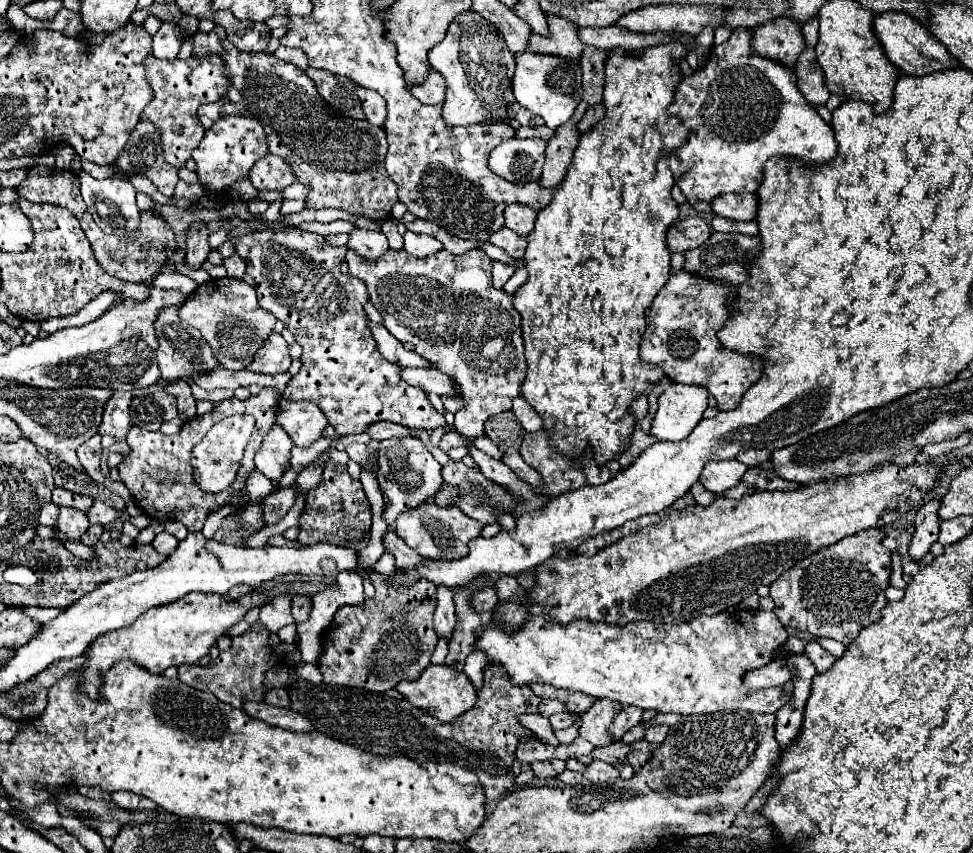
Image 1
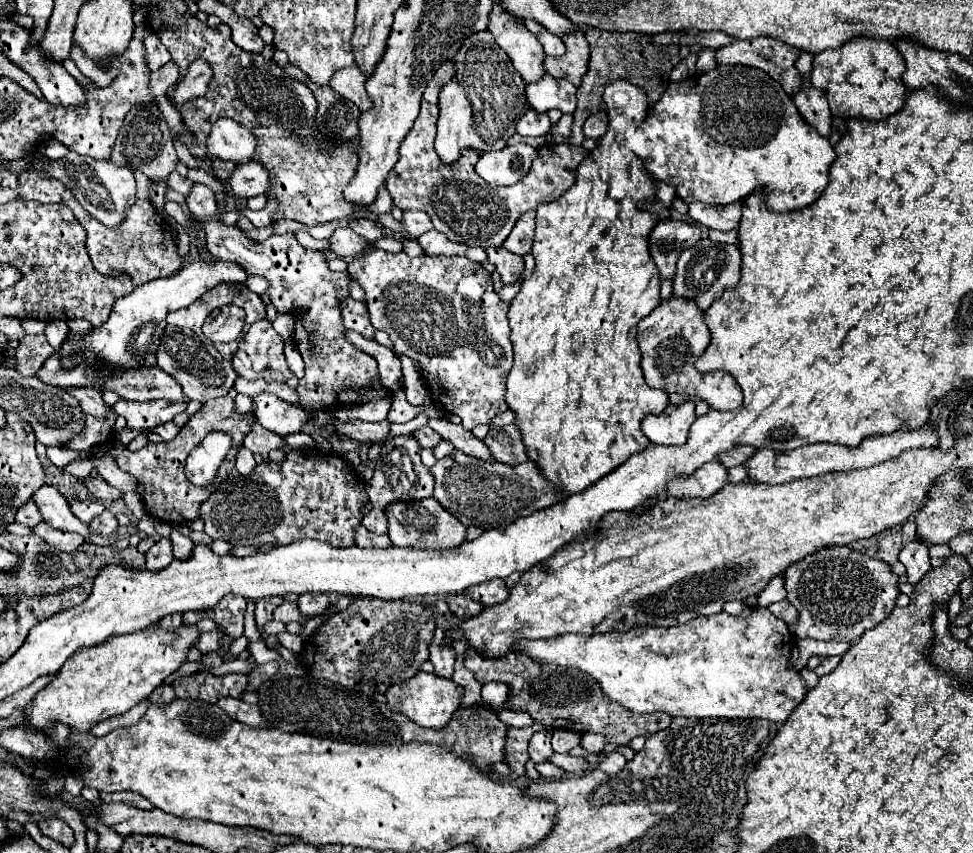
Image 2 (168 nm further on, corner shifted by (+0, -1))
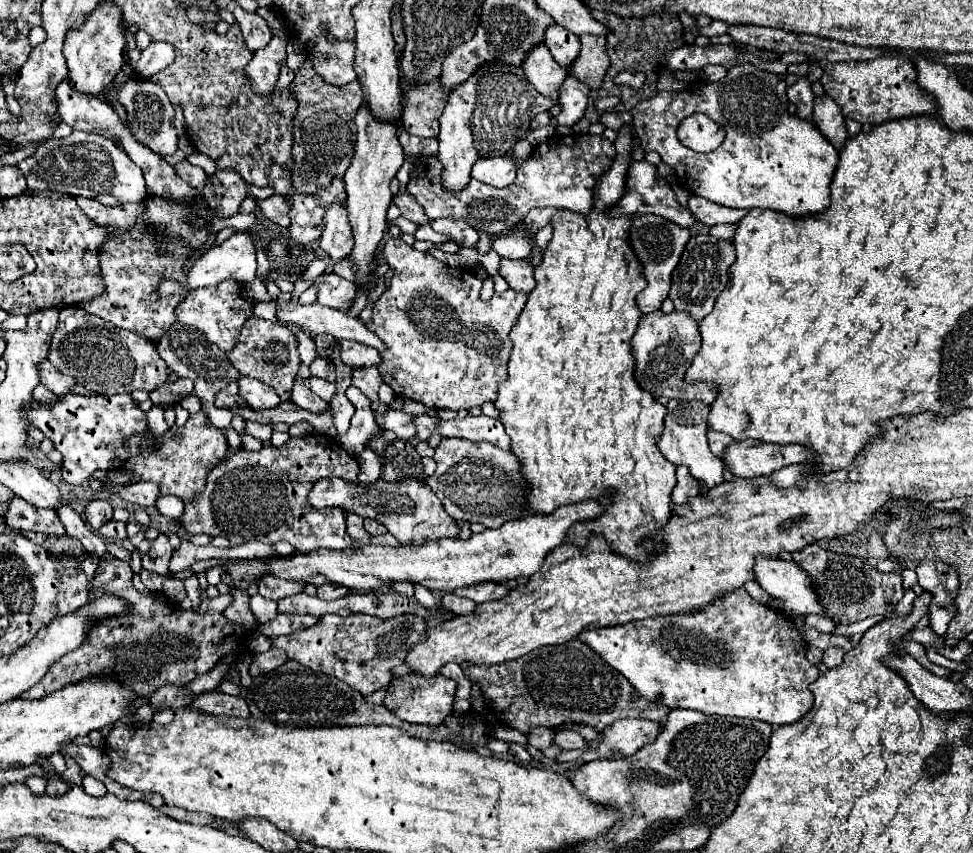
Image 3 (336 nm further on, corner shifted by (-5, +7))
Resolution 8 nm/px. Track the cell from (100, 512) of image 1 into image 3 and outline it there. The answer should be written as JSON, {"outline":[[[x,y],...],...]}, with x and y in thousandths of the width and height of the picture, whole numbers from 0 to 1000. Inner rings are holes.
{"outline":[[[120,610],[108,612],[102,619],[102,628],[108,631],[108,633],[126,633],[126,631],[131,631],[131,626],[128,626],[128,612],[120,612]]]}

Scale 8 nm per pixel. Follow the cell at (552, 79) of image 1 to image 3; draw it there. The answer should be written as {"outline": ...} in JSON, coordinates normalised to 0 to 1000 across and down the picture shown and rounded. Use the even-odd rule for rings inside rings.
{"outline":[[[583,89],[579,94],[579,106],[575,106],[575,115],[572,115],[577,122],[577,131],[566,143],[570,148],[589,148],[601,134],[603,113],[605,113],[605,103],[597,96],[593,96],[593,91]]]}

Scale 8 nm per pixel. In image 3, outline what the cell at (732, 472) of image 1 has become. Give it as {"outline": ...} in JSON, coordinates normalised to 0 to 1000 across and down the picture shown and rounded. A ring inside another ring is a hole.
{"outline":[[[698,546],[696,549],[696,567],[692,572],[690,589],[692,591],[702,591],[714,579],[718,579],[718,565],[714,565],[714,560],[710,560],[710,556],[706,556],[704,546]]]}

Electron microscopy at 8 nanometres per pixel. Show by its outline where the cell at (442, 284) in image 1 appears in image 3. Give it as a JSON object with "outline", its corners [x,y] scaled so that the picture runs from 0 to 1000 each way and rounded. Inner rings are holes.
{"outline":[[[400,279],[392,295],[394,305],[404,317],[404,333],[396,340],[383,361],[381,380],[377,382],[398,403],[390,436],[410,467],[435,471],[439,478],[453,481],[484,481],[498,471],[509,471],[513,448],[521,445],[521,424],[525,415],[525,382],[542,354],[542,345],[521,340],[505,352],[494,352],[494,326],[486,317],[464,314],[441,295],[429,295],[412,279]]]}

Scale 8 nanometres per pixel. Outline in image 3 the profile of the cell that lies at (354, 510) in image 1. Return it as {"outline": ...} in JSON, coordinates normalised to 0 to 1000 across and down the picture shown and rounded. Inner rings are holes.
{"outline":[[[316,509],[299,513],[291,523],[270,523],[266,530],[246,528],[225,542],[213,558],[211,577],[202,579],[190,591],[190,600],[184,612],[196,626],[229,628],[239,640],[266,633],[270,638],[283,638],[295,633],[309,647],[322,647],[330,640],[353,645],[363,640],[357,626],[355,598],[332,596],[324,598],[316,589],[316,579],[322,565],[328,560],[357,560],[365,565],[369,544],[365,535],[359,535],[350,521],[340,511]]]}

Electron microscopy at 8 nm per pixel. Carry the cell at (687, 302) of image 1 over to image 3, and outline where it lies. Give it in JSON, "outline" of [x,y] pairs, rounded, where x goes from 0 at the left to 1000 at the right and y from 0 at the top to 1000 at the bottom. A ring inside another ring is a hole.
{"outline":[[[675,363],[659,373],[657,385],[649,399],[651,415],[653,415],[653,443],[659,455],[667,457],[671,464],[720,469],[725,474],[731,474],[737,467],[739,457],[735,448],[704,448],[704,436],[720,406],[716,382],[718,380],[706,366],[700,363],[692,363],[688,368]]]}

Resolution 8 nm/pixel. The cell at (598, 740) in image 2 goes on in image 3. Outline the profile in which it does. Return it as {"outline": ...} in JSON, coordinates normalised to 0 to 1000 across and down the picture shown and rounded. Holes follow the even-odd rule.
{"outline":[[[579,856],[570,860],[570,872],[577,875],[579,879],[591,879],[591,877],[601,877],[603,868],[591,856]]]}

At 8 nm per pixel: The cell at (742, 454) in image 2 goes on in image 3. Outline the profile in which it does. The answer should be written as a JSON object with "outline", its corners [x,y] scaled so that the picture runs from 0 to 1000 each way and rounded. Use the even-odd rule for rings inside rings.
{"outline":[[[729,504],[729,506],[727,506],[727,516],[729,516],[731,530],[737,532],[739,537],[743,537],[743,528],[747,528],[747,523],[751,523],[751,518],[755,518],[749,509],[735,506],[735,504]]]}

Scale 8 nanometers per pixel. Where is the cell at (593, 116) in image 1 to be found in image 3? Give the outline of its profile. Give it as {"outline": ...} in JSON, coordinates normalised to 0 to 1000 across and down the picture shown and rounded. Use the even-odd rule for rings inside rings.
{"outline":[[[620,131],[618,138],[616,138],[616,143],[618,143],[622,150],[628,150],[628,152],[634,155],[638,148],[649,145],[651,138],[649,138],[646,131]]]}

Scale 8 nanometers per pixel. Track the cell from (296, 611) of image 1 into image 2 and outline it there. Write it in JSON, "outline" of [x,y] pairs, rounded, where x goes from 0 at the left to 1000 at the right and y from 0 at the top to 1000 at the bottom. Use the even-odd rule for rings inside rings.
{"outline":[[[310,696],[310,701],[306,701],[306,710],[308,710],[310,720],[314,720],[314,722],[331,720],[337,708],[339,708],[339,703],[335,696]]]}

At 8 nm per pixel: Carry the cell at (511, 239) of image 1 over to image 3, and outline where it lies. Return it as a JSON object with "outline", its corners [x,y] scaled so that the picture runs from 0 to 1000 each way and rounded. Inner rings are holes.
{"outline":[[[515,302],[513,321],[521,328],[523,338],[527,338],[527,340],[544,345],[546,338],[550,338],[548,312],[546,312],[544,305],[521,305],[521,302]]]}

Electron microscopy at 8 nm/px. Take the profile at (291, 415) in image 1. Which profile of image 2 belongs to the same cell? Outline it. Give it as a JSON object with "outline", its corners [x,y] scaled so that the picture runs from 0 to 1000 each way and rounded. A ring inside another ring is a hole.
{"outline":[[[265,462],[259,467],[259,474],[263,495],[290,513],[308,506],[310,497],[314,497],[317,483],[310,476],[298,476],[296,471],[286,469],[282,462]]]}

